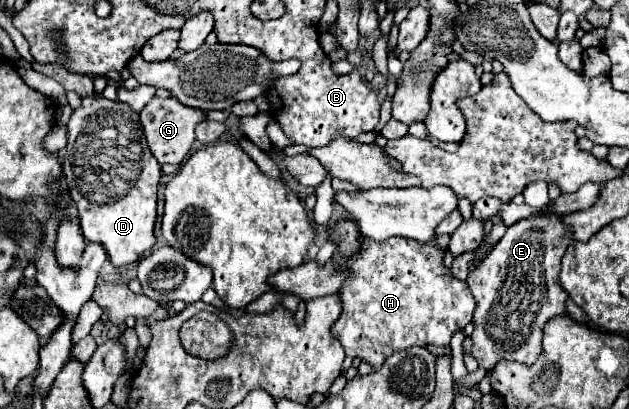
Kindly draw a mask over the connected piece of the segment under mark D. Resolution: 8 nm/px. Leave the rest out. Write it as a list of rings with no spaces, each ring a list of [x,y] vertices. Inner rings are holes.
[[[83,96],[79,108],[75,108],[67,124],[67,146],[63,158],[63,174],[65,174],[67,190],[79,210],[79,220],[81,220],[81,230],[85,240],[99,242],[115,266],[137,262],[143,256],[143,252],[147,252],[155,244],[153,226],[157,216],[155,206],[157,206],[157,186],[161,178],[161,166],[155,158],[151,158],[137,116],[139,114],[133,112],[127,104],[105,100],[101,96]],[[125,188],[127,194],[113,204],[99,206],[93,202],[93,190],[125,190]]]

